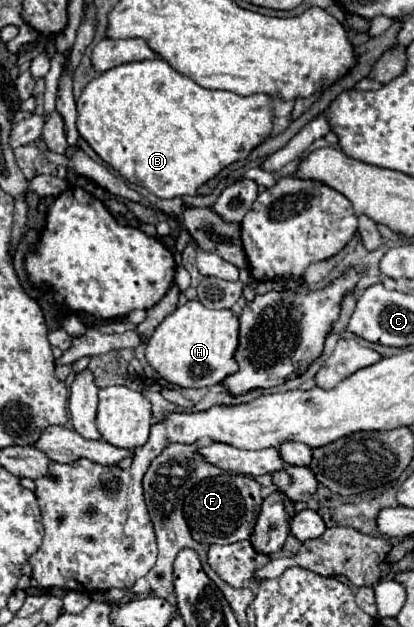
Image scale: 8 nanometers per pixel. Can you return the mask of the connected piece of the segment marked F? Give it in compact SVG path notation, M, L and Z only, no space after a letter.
M220 474L216 478L206 478L196 484L184 500L184 518L190 526L192 538L202 546L212 544L234 544L250 538L254 522L258 520L258 510L262 510L260 484L250 476L240 474Z

